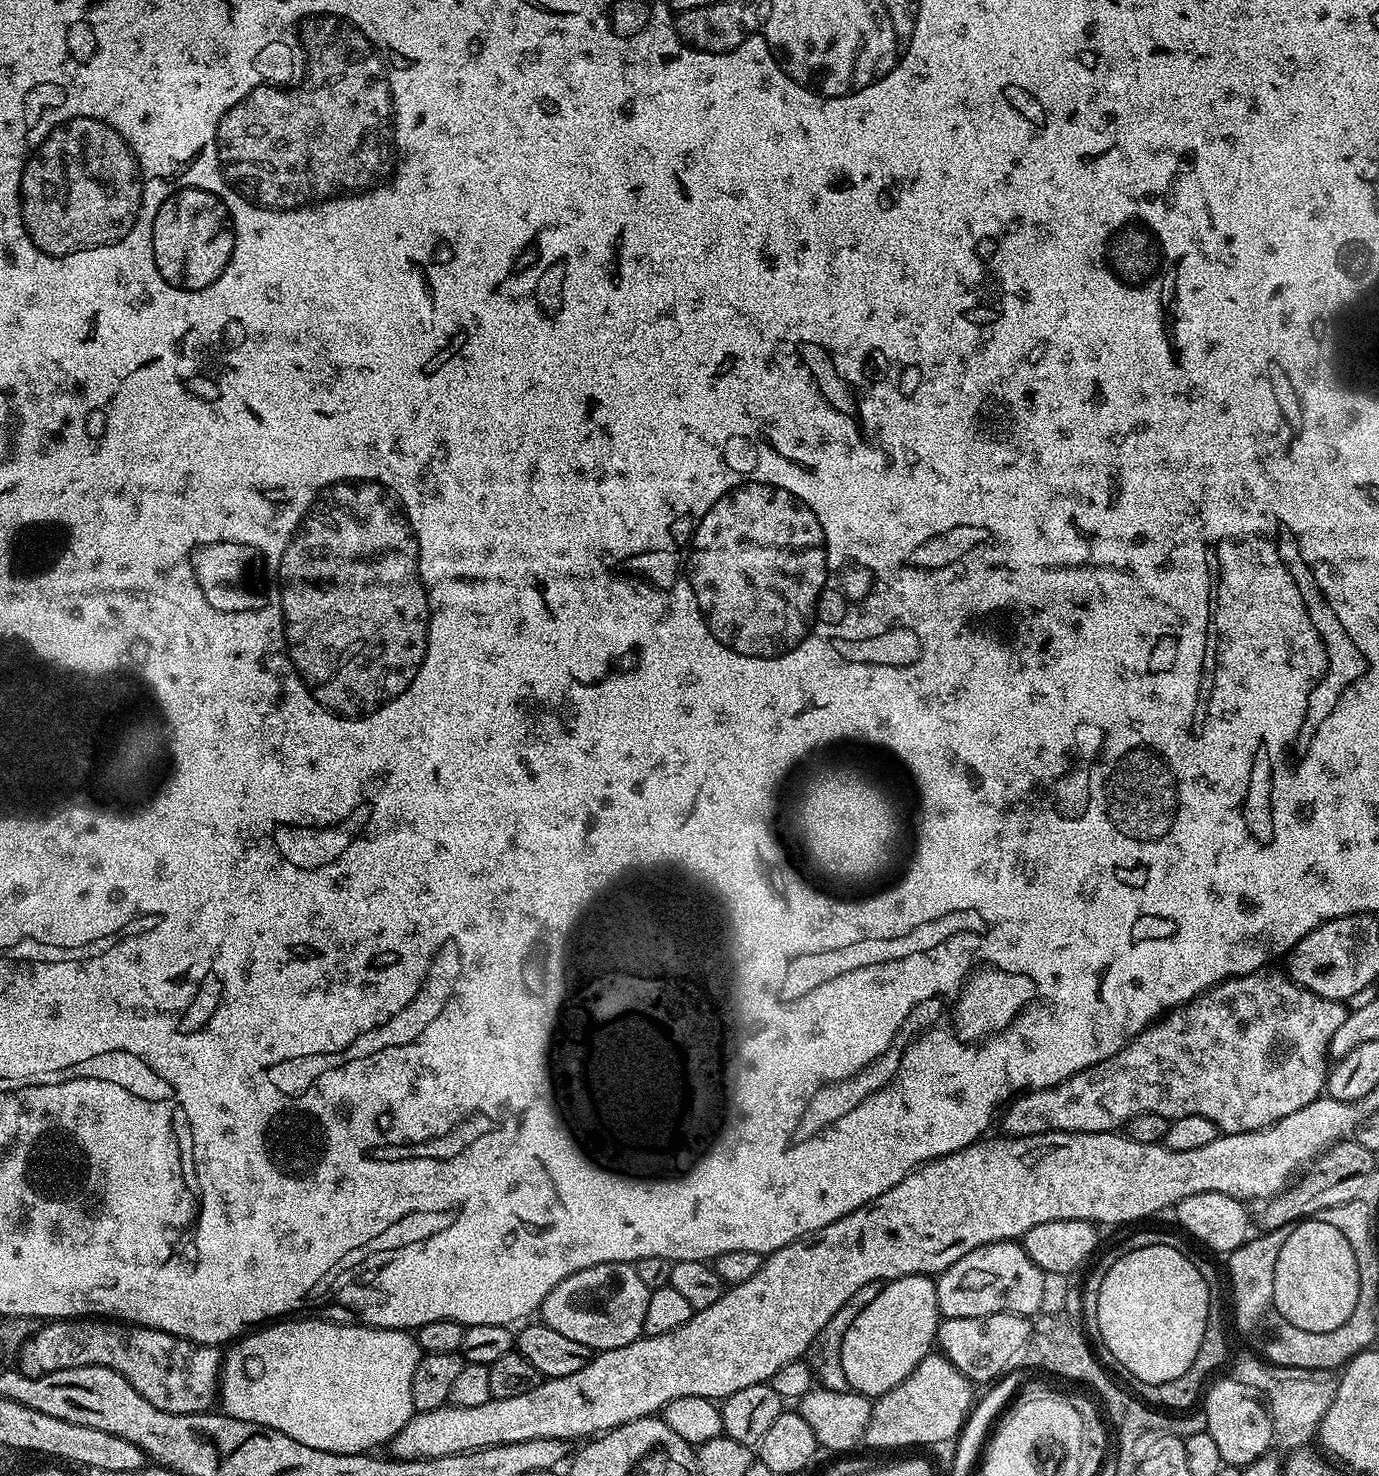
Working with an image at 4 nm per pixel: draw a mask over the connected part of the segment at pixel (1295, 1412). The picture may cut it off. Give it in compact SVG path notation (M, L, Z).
M1245 1349L1231 1355L1231 1375L1262 1397L1268 1409L1268 1417L1272 1419L1273 1433L1277 1437L1315 1433L1320 1427L1320 1419L1326 1410L1330 1410L1330 1402L1334 1402L1337 1373L1327 1368L1307 1368L1304 1376L1290 1375L1286 1366L1270 1364L1255 1351Z

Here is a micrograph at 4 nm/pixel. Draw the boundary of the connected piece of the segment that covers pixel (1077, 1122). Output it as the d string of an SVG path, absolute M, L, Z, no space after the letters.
M1272 970L1247 972L1244 976L1229 976L1228 979L1221 980L1219 984L1213 984L1207 992L1200 993L1188 1003L1181 1004L1179 1008L1171 1009L1167 1014L1149 1024L1126 1047L1118 1050L1118 1054L1114 1054L1086 1070L1075 1072L1069 1080L1063 1080L1061 1084L1056 1084L1052 1088L1029 1090L1015 1097L1003 1113L1003 1116L1005 1115L1003 1131L1010 1136L1033 1136L1049 1130L1054 1132L1115 1132L1121 1126L1127 1125L1128 1121L1134 1119L1138 1114L1149 1112L1150 1114L1162 1114L1168 1117L1169 1121L1177 1120L1183 1116L1210 1118L1210 1122L1214 1122L1217 1129L1224 1134L1257 1132L1270 1127L1271 1124L1278 1123L1279 1120L1290 1114L1294 1114L1294 1110L1302 1110L1302 1106L1321 1099L1330 1071L1329 1061L1326 1062L1324 1059L1329 1059L1328 1047L1334 1038L1334 1033L1338 1031L1338 1026L1342 1026L1344 1021L1345 1005L1338 1000L1322 998L1308 988L1301 988L1283 971L1280 971L1281 973L1268 971Z

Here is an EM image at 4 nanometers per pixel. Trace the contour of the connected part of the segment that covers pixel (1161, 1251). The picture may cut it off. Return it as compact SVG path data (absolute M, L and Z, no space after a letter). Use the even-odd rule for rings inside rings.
M1144 1248L1144 1252L1132 1252L1132 1256L1124 1256L1124 1260L1120 1260L1120 1264L1114 1265L1112 1272L1108 1272L1108 1280L1104 1280L1104 1292L1100 1292L1100 1305L1098 1306L1100 1328L1104 1328L1102 1348L1103 1351L1108 1351L1133 1376L1133 1381L1141 1384L1161 1384L1170 1382L1174 1378L1182 1378L1182 1374L1186 1374L1186 1370L1190 1370L1190 1366L1198 1354L1198 1346L1202 1346L1202 1334L1206 1330L1208 1314L1209 1281L1200 1273L1198 1264L1195 1259L1184 1260L1184 1256L1176 1256L1176 1252L1172 1252L1172 1248Z

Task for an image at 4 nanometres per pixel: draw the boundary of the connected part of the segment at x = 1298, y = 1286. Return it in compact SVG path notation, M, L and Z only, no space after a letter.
M1305 1218L1304 1228L1300 1228L1300 1232L1296 1232L1296 1236L1288 1240L1288 1244L1284 1244L1284 1252L1280 1252L1280 1264L1276 1264L1276 1300L1280 1300L1280 1308L1284 1308L1284 1316L1288 1316L1288 1320L1296 1320L1300 1328L1336 1328L1336 1324L1342 1323L1348 1317L1352 1304L1360 1297L1356 1292L1356 1267L1358 1265L1352 1264L1352 1252L1348 1249L1348 1244L1344 1244L1340 1232L1333 1230L1329 1224L1311 1224Z

